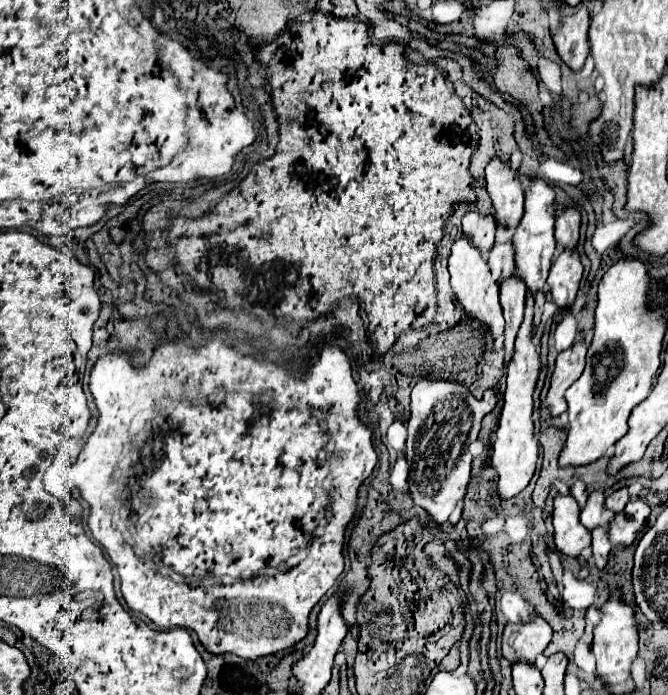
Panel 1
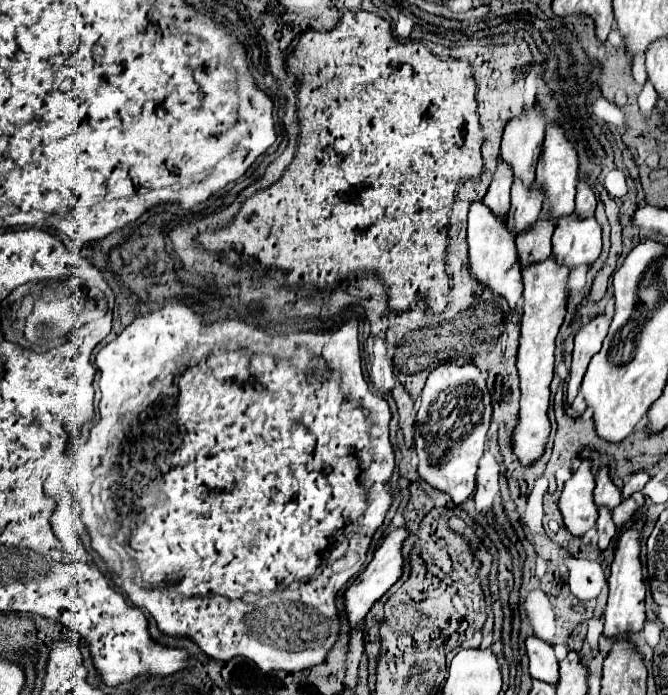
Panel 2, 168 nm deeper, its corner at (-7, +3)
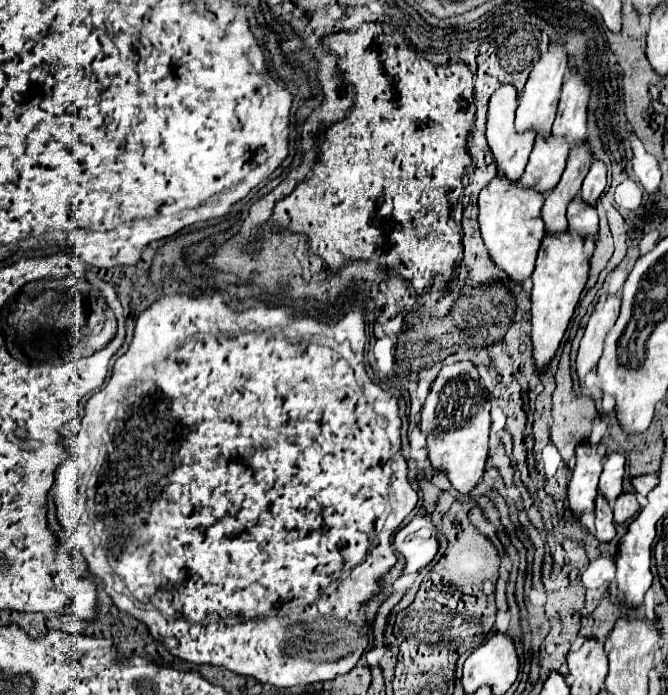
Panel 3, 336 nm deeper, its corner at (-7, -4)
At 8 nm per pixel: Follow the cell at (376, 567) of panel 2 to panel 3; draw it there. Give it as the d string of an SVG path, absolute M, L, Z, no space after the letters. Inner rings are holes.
M417 513L417 517L413 517L413 521L395 535L393 545L407 561L405 573L417 573L427 563L431 563L439 551L437 527L433 525L431 515Z

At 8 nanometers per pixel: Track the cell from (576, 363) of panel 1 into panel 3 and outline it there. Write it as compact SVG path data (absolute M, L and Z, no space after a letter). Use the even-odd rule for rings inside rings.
M609 295L607 301L603 303L603 307L595 309L593 315L589 317L589 323L585 327L585 335L581 339L581 347L577 353L577 373L579 373L581 381L599 363L605 337L617 321L619 307L621 307L619 295Z

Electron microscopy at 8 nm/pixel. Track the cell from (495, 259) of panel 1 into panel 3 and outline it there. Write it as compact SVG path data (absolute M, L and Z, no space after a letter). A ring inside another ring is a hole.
M547 135L547 139L537 137L521 183L541 193L555 189L565 169L569 149L571 143L567 143L567 139L555 139L553 135Z

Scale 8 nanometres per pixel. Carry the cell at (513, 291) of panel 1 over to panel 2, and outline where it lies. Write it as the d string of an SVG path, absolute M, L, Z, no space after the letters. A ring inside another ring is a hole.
M539 218L529 232L523 232L517 236L517 248L519 248L519 262L521 268L527 268L527 264L537 264L539 260L547 260L551 254L551 234L555 230L555 224Z

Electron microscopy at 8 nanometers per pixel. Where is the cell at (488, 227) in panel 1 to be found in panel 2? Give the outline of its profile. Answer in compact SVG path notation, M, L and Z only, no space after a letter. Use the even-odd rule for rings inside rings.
M499 160L497 172L493 176L493 182L483 198L483 204L491 208L491 212L499 218L503 218L509 212L509 188L511 188L511 168Z

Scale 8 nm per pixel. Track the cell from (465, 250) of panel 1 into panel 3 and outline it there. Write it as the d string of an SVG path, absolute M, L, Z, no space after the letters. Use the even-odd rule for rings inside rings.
M497 175L479 195L479 225L485 247L493 263L517 283L523 283L535 269L539 243L545 235L545 223L541 219L543 203L543 193L527 189L519 183L519 179L511 181L505 175Z

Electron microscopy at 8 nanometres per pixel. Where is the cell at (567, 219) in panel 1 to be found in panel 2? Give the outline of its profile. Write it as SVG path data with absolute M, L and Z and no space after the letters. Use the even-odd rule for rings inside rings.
M581 178L577 184L577 196L575 196L575 216L593 216L593 212L595 212L595 194Z

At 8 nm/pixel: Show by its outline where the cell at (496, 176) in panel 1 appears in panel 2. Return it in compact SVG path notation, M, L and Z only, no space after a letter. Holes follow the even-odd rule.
M533 108L531 112L523 112L519 118L511 120L505 126L505 134L501 140L501 160L511 164L513 180L519 176L523 184L533 184L535 166L541 154L545 136L545 118L541 108Z

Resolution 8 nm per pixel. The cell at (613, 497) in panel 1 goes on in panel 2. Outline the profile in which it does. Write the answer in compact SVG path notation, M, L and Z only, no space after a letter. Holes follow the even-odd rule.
M635 472L635 474L631 474L629 476L629 480L625 482L625 486L623 486L623 498L629 498L631 494L635 494L635 492L641 492L643 490L643 486L649 482L649 474L647 472Z

